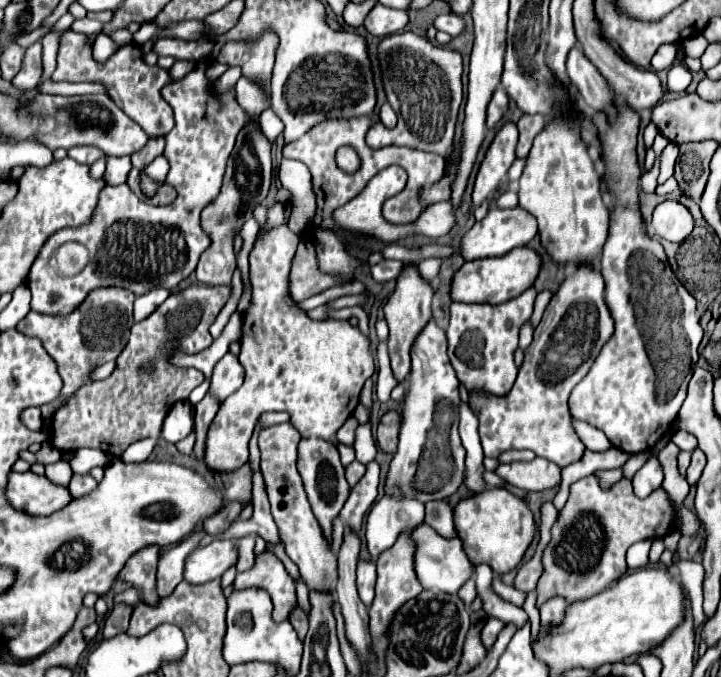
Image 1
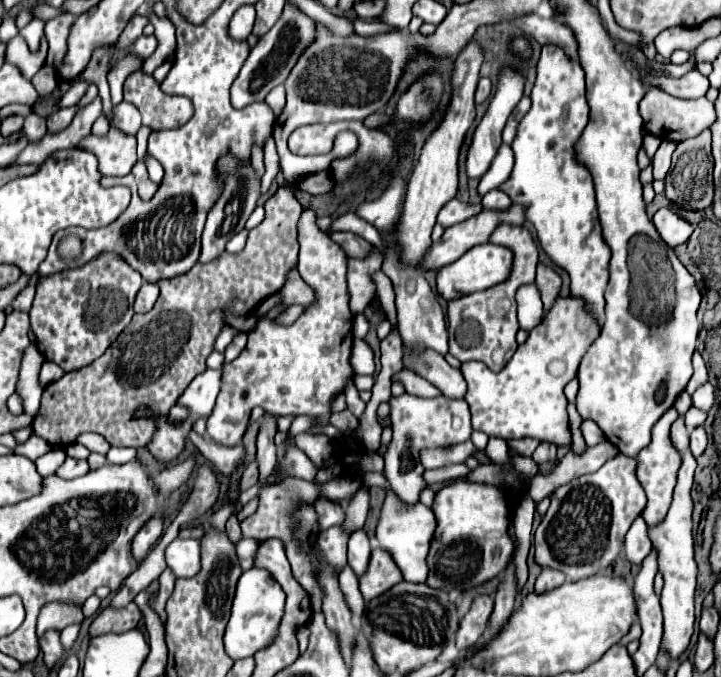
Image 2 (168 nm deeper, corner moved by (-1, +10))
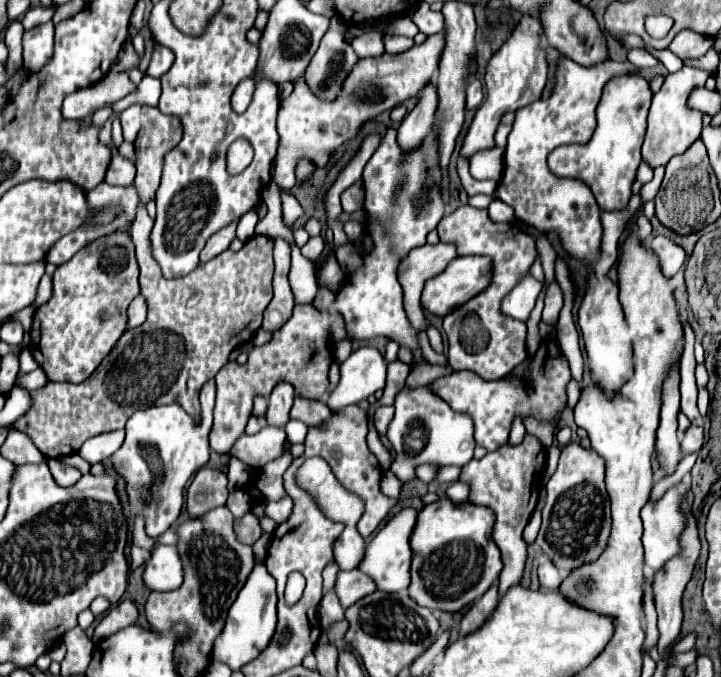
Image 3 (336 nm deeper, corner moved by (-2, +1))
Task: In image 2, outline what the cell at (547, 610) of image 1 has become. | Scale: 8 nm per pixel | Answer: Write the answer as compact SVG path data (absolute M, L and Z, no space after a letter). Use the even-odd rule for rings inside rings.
M544 568L536 580L536 592L544 594L546 590L554 590L554 586L562 586L562 582L566 582L566 576L562 576L558 570Z

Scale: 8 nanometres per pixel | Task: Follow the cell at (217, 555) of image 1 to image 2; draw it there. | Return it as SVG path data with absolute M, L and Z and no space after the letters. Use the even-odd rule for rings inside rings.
M176 538L166 548L166 564L174 570L176 578L190 578L198 574L200 562L200 542L194 538Z

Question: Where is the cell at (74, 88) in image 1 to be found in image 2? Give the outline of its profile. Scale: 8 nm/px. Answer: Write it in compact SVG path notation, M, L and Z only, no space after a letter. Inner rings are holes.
M126 54L122 56L112 70L108 72L108 84L110 87L110 95L112 105L115 106L123 101L123 84L126 76L138 68L142 68L144 58L140 58L138 54Z

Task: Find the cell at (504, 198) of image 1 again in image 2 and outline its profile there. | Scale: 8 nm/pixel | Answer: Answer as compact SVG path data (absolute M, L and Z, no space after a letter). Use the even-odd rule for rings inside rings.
M492 190L492 192L488 192L482 198L482 206L484 208L490 208L490 210L494 210L494 208L506 208L510 204L512 204L512 200L502 190Z

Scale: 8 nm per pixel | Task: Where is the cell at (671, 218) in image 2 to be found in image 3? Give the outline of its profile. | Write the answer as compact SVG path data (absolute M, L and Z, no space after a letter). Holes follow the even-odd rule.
M657 235L651 241L651 249L655 249L655 255L659 257L659 267L663 275L667 275L667 279L675 277L675 273L679 273L679 269L683 267L685 251L669 237L663 237L663 235Z

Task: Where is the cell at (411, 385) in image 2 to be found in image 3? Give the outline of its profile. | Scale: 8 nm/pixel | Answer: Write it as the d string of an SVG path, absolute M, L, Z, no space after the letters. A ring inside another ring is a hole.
M551 341L551 351L547 343L541 343L539 351L533 357L533 363L529 365L527 373L523 377L515 379L499 379L499 381L485 381L477 377L471 371L459 371L449 377L437 379L431 383L435 393L443 397L455 411L465 413L473 419L475 427L475 441L477 445L485 447L487 451L495 451L509 439L509 429L515 415L535 415L539 419L553 419L559 411L563 411L567 397L565 397L565 385L571 379L569 363L563 357L559 343ZM551 353L551 359L549 359Z

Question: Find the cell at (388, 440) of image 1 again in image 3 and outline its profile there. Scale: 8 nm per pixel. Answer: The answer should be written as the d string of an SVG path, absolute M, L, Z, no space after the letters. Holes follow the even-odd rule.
M381 406L375 409L375 415L373 415L373 423L381 436L386 436L387 427L391 417L394 415L394 406Z

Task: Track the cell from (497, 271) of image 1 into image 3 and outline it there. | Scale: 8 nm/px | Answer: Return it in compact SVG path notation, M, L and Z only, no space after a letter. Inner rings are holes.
M471 255L471 257L455 257L445 271L441 271L439 275L431 277L425 287L423 287L423 295L421 295L421 307L427 309L431 315L443 317L447 313L451 313L455 307L461 307L467 299L475 297L477 293L481 293L491 279L491 261L487 257L479 257L479 255Z

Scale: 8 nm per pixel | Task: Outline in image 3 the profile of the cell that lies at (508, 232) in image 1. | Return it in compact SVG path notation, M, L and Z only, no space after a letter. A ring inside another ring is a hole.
M427 243L423 247L411 249L407 257L401 261L397 269L397 279L403 287L403 307L411 327L415 327L417 331L423 331L423 327L427 327L427 321L429 321L419 303L425 281L439 275L439 271L445 271L447 263L455 257L457 257L457 251L453 245Z

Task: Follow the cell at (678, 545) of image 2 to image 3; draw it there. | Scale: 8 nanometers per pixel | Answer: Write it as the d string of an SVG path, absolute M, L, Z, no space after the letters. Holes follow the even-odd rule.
M683 479L679 485L671 487L661 499L653 501L653 505L647 505L641 509L641 521L643 521L643 547L645 547L645 563L651 569L661 569L665 561L669 561L673 555L677 555L681 551L679 547L679 533L683 531L685 525L685 517L681 513L681 501L683 495L689 491L687 487L691 487L689 479Z

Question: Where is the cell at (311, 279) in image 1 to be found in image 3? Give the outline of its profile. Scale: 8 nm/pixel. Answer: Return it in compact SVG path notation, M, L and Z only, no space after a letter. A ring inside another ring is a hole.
M141 205L139 213L133 221L131 235L137 249L137 261L139 261L139 287L141 295L147 301L147 321L135 329L125 331L125 335L115 343L111 353L103 359L103 363L93 371L89 379L83 383L53 383L47 381L43 387L31 391L31 407L29 411L19 417L13 427L25 435L31 437L35 447L45 457L63 457L77 453L77 449L95 435L109 433L115 429L123 429L129 415L137 409L151 407L151 405L167 405L177 403L181 405L195 421L199 421L199 391L201 387L213 379L219 369L229 361L229 353L249 343L255 331L261 327L263 311L269 305L273 297L273 241L263 235L253 235L249 241L245 241L241 251L223 251L215 259L201 263L191 275L181 279L165 279L159 271L159 265L155 263L155 257L151 255L151 227L153 221L147 215L147 209Z

